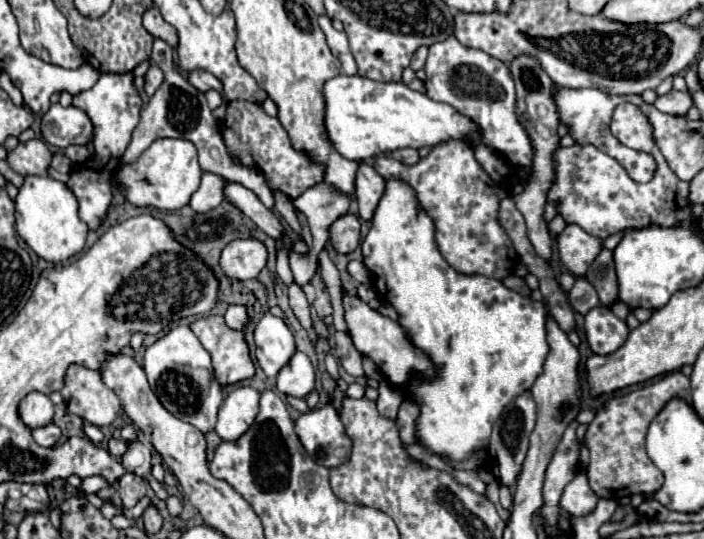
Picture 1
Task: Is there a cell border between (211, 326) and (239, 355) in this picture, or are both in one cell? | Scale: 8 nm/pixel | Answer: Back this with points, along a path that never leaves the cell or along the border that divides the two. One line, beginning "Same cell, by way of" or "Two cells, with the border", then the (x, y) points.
Same cell, by way of (232, 336)

